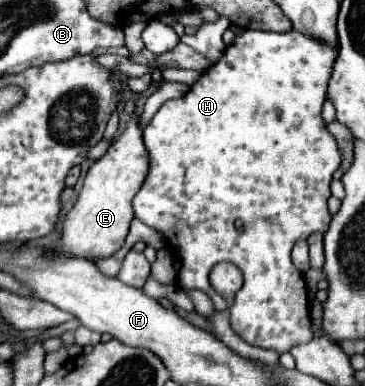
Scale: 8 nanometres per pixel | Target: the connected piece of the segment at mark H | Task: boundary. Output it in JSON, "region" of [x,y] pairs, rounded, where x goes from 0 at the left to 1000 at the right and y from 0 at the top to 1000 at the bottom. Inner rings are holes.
{"region":[[[671,75],[660,91],[649,91],[638,101],[638,111],[627,111],[616,122],[611,148],[584,174],[573,174],[540,205],[540,215],[523,220],[518,241],[496,256],[452,262],[392,339],[397,381],[403,381],[408,407],[414,407],[414,438],[408,438],[408,453],[403,453],[386,495],[364,516],[370,562],[386,567],[392,578],[403,578],[408,588],[419,588],[425,598],[447,604],[452,619],[463,624],[463,635],[474,635],[490,650],[501,692],[485,712],[485,728],[501,749],[551,749],[551,754],[562,754],[578,769],[595,806],[627,801],[633,847],[666,883],[682,883],[688,894],[748,904],[748,909],[764,909],[764,915],[786,915],[803,894],[847,889],[847,878],[858,878],[836,723],[830,723],[830,707],[803,692],[792,655],[797,655],[797,645],[814,624],[847,619],[847,609],[858,609],[858,604],[890,604],[901,593],[901,578],[907,578],[907,552],[896,541],[901,474],[912,464],[912,448],[934,427],[934,391],[929,391],[929,376],[923,376],[918,355],[890,334],[890,319],[885,319],[885,303],[879,303],[879,277],[885,277],[890,251],[896,251],[896,220],[901,220],[901,205],[907,205],[907,189],[912,189],[918,153],[923,153],[923,127],[918,122],[907,122],[896,111],[879,111],[879,101],[858,101],[858,96],[847,96],[836,85],[819,85],[808,75],[781,80],[781,85]],[[644,567],[666,573],[666,593],[644,588]],[[605,676],[627,676],[627,681],[649,687],[666,707],[666,723],[671,723],[666,749],[649,754],[633,790],[573,733],[573,707],[578,707],[584,687],[595,687]]]}

